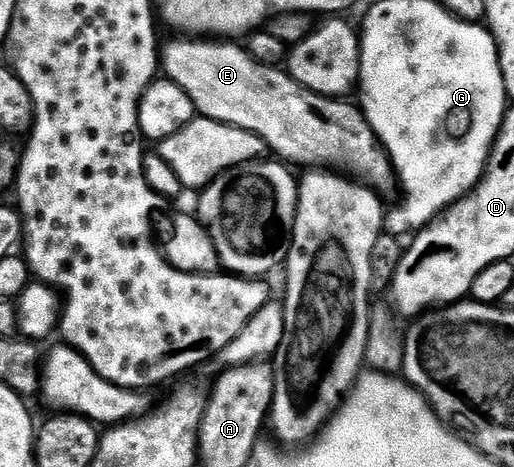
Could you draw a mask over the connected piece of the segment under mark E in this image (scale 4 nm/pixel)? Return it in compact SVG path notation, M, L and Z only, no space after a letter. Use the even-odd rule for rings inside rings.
M175 37L172 43L164 42L161 47L161 67L165 72L166 78L171 79L177 85L181 85L181 89L185 89L185 93L189 93L189 101L193 101L196 112L204 119L216 119L222 123L227 123L231 127L240 127L246 131L251 131L257 137L261 137L266 143L268 148L272 152L276 151L280 160L286 161L288 164L291 163L304 163L304 168L315 169L320 165L334 165L339 169L347 169L343 167L352 167L355 171L360 171L363 175L368 175L372 179L370 182L383 183L387 178L392 178L393 168L390 159L387 157L386 151L383 150L378 137L375 136L375 130L367 124L367 119L363 115L362 110L358 106L355 107L351 101L344 101L339 97L332 97L329 95L318 95L313 93L309 89L302 87L296 79L291 78L287 74L286 70L280 69L279 67L266 67L263 63L258 63L253 56L247 54L246 50L242 46L234 47L234 42L231 41L216 41L211 37Z

